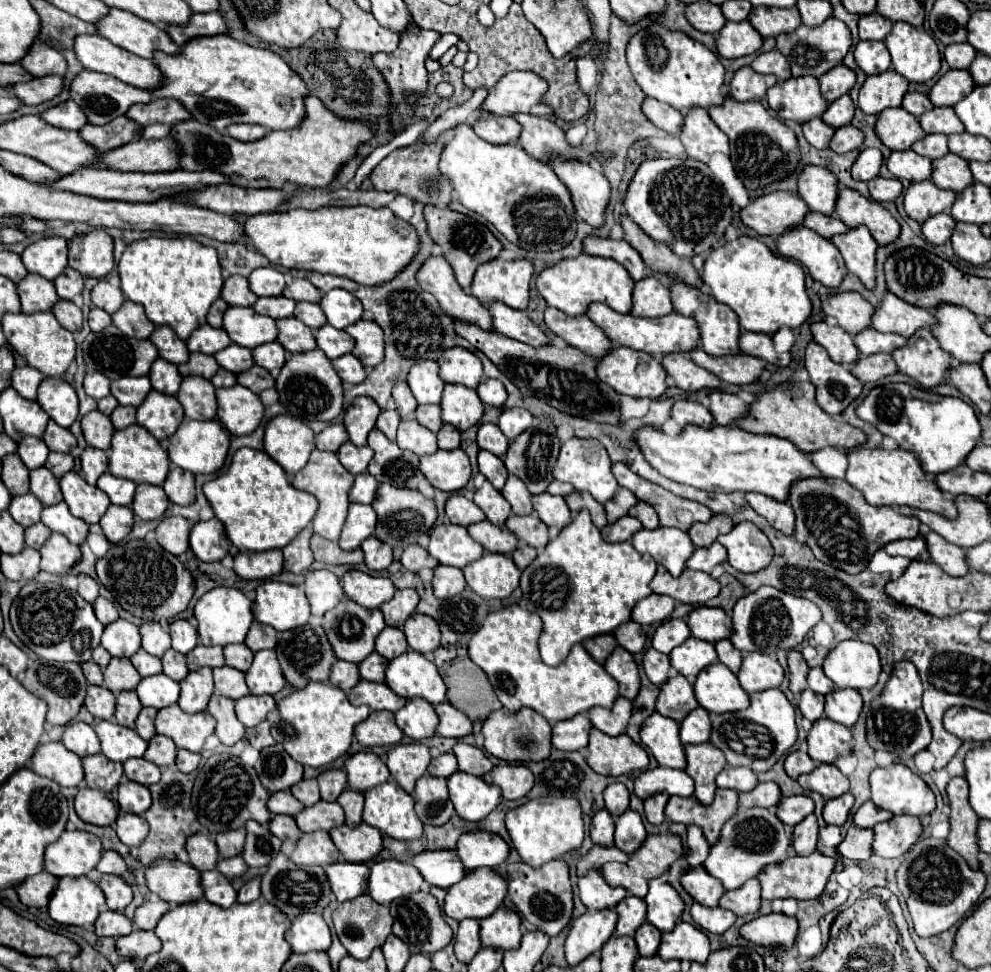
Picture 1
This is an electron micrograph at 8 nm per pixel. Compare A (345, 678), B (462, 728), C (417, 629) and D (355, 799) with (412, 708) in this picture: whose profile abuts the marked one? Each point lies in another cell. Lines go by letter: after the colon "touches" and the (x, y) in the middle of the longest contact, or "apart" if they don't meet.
A: apart
B: touches (437, 718)
C: apart
D: apart

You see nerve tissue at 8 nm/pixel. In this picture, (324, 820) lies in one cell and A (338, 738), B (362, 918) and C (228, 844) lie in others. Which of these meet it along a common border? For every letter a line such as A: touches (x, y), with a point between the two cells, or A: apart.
A: apart
B: apart
C: apart

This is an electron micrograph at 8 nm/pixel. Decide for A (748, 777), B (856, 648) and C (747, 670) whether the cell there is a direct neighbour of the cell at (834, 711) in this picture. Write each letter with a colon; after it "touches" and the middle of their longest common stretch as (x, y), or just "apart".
A: apart
B: touches (846, 688)
C: apart

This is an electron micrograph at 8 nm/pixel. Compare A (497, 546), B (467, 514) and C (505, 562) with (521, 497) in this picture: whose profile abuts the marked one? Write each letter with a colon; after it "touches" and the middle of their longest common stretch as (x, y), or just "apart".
A: apart
B: apart
C: apart

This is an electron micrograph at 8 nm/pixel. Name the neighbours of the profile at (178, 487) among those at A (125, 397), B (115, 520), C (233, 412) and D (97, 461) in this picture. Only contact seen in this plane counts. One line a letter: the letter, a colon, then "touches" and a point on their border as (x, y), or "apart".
A: apart
B: apart
C: apart
D: apart

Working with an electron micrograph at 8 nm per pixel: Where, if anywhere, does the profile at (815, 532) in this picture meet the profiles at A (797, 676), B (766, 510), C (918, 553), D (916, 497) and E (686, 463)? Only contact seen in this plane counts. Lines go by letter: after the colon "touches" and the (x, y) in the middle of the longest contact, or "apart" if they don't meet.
A: apart
B: touches (794, 516)
C: touches (901, 538)
D: touches (865, 498)
E: touches (799, 481)

